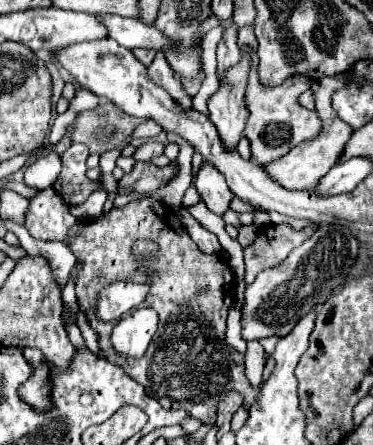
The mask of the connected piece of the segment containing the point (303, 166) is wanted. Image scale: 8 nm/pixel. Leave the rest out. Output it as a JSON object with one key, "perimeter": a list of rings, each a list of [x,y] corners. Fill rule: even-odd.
{"perimeter":[[[342,73],[333,77],[325,77],[321,81],[315,81],[313,83],[313,95],[315,95],[315,111],[319,113],[321,121],[323,121],[323,131],[319,137],[315,139],[309,139],[309,141],[303,141],[299,143],[297,147],[293,147],[287,155],[263,165],[263,169],[271,175],[271,179],[275,179],[281,187],[289,189],[289,191],[303,191],[303,189],[311,189],[319,183],[319,179],[337,163],[337,159],[341,157],[343,153],[343,147],[345,143],[349,141],[353,129],[343,123],[335,113],[333,113],[333,107],[331,107],[331,95],[333,91],[336,91],[346,85],[348,82],[347,73]]]}

